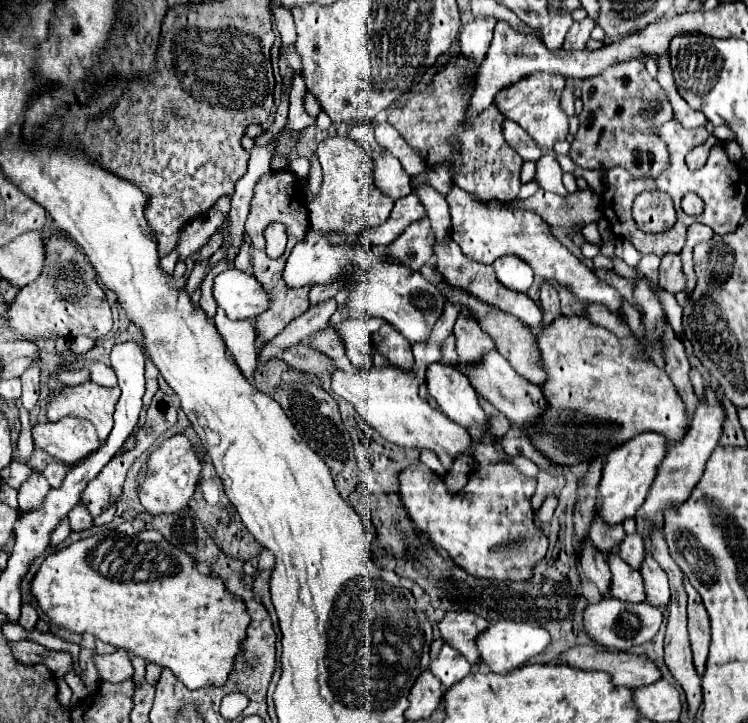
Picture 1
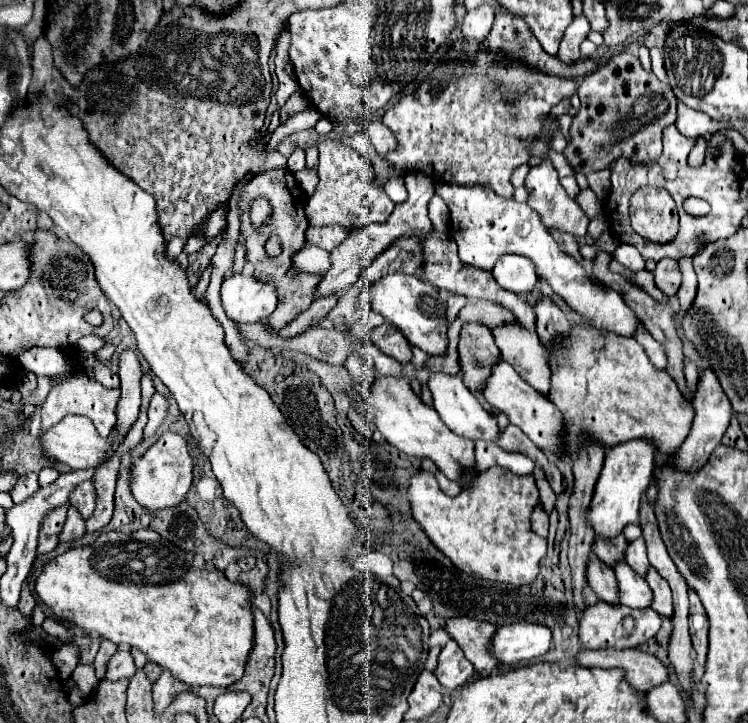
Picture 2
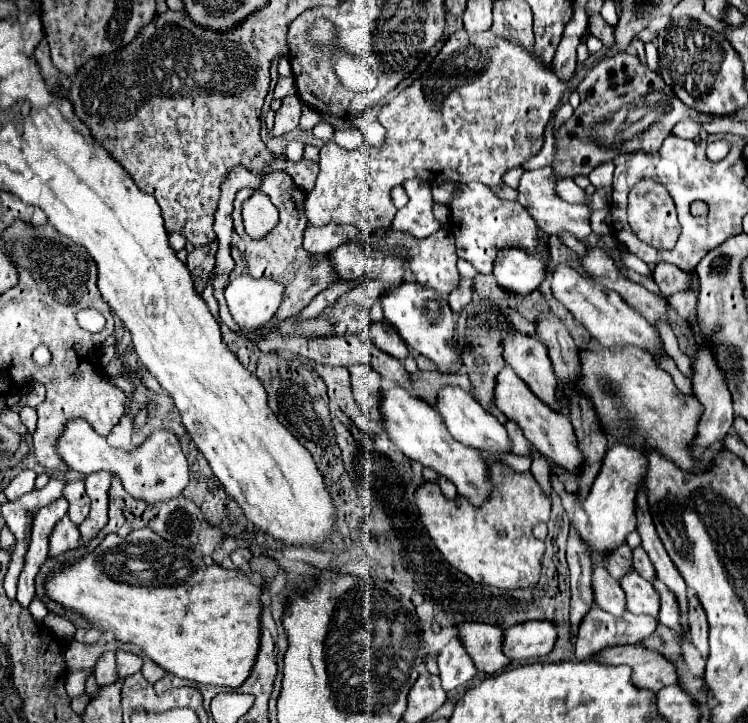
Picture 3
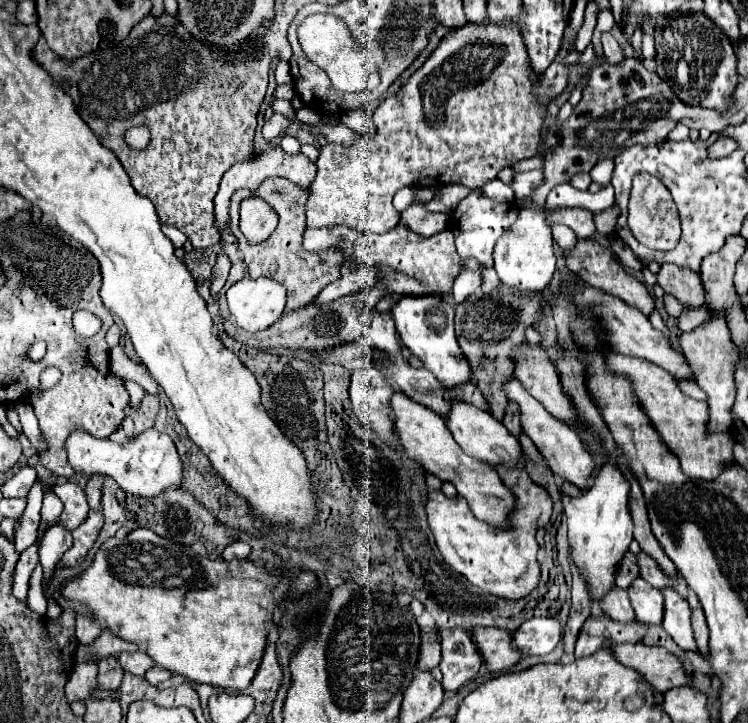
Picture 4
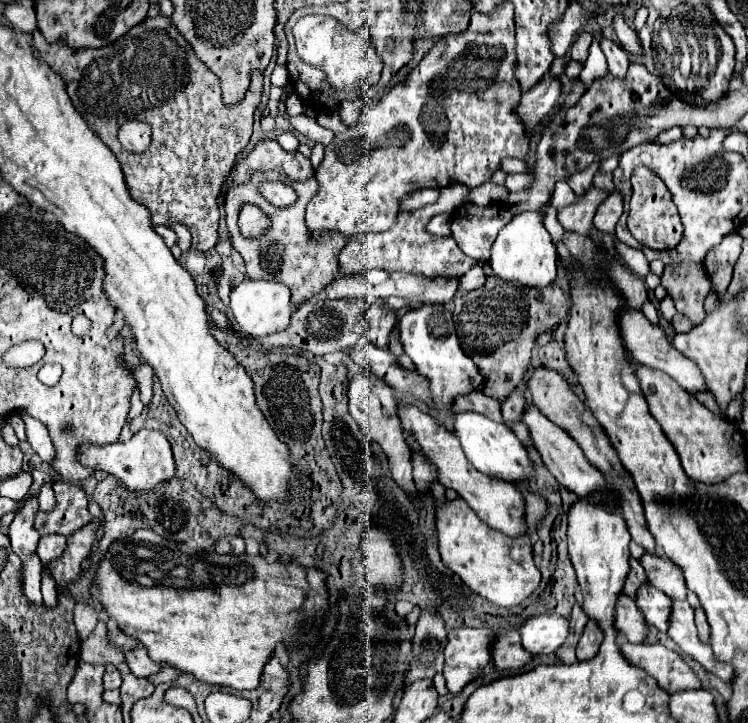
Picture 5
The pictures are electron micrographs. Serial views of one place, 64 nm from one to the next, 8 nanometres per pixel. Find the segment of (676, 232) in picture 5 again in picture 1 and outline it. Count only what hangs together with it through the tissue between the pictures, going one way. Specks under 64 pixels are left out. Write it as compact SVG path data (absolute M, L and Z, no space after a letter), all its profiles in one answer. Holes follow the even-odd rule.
M660 190L642 192L632 206L634 220L644 232L664 232L676 222L674 204L668 194Z

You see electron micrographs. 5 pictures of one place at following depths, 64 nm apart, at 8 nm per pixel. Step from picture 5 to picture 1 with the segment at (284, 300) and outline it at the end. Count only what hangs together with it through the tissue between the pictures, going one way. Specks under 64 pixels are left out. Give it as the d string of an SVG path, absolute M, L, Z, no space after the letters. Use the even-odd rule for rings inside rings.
M236 268L216 274L212 292L214 300L230 320L254 320L258 312L264 312L268 306L268 296L254 276Z

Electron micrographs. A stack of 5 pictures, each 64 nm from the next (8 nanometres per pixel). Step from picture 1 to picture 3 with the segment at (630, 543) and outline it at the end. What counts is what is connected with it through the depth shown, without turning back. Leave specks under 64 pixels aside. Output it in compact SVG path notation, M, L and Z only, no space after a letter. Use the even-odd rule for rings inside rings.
M638 546L636 550L632 550L632 566L634 570L644 576L646 580L652 580L654 578L654 568L652 568L652 562L648 558L648 554L644 552L642 546Z

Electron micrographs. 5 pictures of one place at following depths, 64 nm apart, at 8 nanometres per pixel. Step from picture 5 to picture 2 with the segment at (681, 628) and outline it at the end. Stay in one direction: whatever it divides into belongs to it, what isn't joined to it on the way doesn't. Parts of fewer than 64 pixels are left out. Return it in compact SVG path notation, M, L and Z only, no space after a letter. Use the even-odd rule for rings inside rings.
M648 568L646 574L646 582L652 588L652 608L660 614L670 618L672 616L672 596L670 596L670 588L668 582L656 572L656 568Z

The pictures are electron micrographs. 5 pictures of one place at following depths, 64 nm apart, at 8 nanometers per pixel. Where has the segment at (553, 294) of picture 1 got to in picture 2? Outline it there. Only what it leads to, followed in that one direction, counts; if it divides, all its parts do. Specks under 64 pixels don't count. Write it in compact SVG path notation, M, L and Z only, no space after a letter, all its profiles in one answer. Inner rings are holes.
M542 296L534 308L536 308L536 332L546 346L550 344L550 340L556 334L568 332L570 324L568 324L566 316L550 296Z

